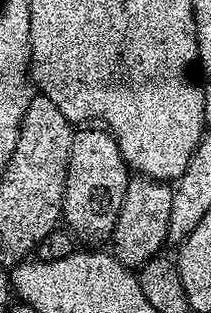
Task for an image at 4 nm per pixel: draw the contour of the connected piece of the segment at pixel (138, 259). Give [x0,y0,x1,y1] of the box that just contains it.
[111,176,172,268]

